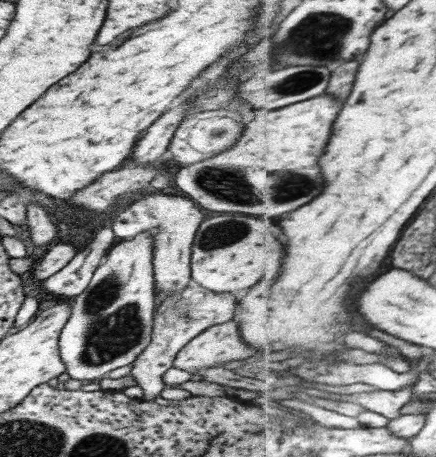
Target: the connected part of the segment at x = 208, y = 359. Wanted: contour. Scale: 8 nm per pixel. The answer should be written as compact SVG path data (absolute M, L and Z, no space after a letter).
M230 319L196 334L177 351L172 367L195 375L208 368L223 366L231 360L250 361L257 350L249 348L237 330L237 322Z

